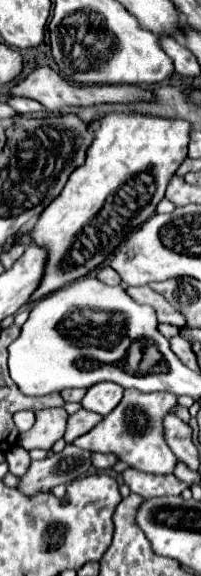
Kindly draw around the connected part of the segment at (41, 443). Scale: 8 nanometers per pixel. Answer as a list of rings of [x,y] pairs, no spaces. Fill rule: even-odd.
[[[57,407],[57,409],[43,409],[35,413],[35,425],[27,431],[19,435],[19,445],[29,449],[45,449],[49,451],[49,447],[63,437],[65,433],[65,419],[69,415],[65,413],[65,409]]]

